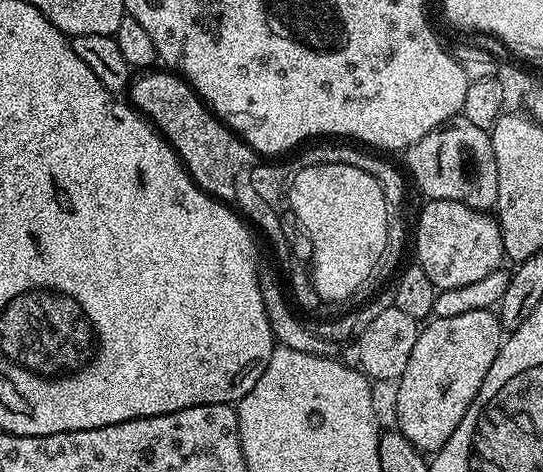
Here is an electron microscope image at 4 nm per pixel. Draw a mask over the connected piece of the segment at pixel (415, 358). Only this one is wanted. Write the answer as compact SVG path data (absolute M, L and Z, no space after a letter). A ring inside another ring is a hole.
M492 310L468 311L466 315L453 315L449 319L435 317L428 320L419 330L417 343L413 343L413 351L409 355L409 367L399 376L395 393L395 421L398 432L409 439L424 454L434 455L457 431L465 411L477 399L481 391L481 383L485 383L485 375L489 367L493 367L493 359L497 359L499 347L505 340L505 330L499 324L498 316Z

